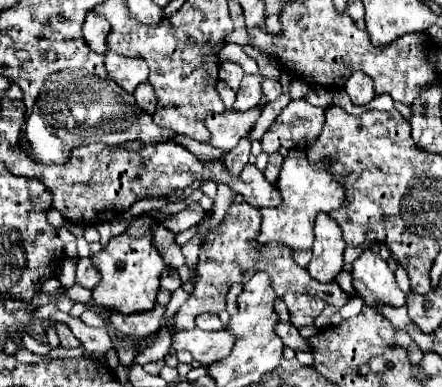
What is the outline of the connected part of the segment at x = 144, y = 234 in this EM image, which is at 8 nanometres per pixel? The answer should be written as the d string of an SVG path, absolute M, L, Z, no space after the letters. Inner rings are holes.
M194 203L188 205L184 211L178 211L176 215L140 215L124 233L118 237L112 237L110 243L96 255L92 255L92 263L96 269L102 273L102 281L92 289L92 299L94 303L104 309L104 311L120 311L120 313L140 313L140 311L150 311L156 303L156 293L158 293L158 279L160 273L164 271L164 257L156 251L156 245L152 243L152 225L160 223L168 227L170 233L180 233L190 227L194 227L200 219L204 217L204 209Z

